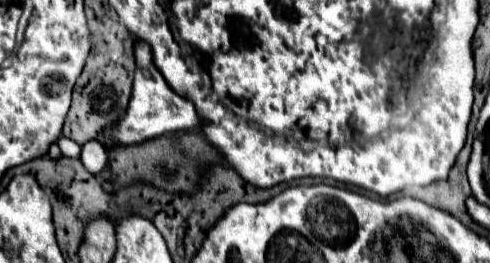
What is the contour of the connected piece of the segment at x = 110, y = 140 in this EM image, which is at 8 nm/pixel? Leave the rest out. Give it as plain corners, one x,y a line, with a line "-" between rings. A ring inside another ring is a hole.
135,45
135,57
137,57
137,71
133,81
133,93
131,93
131,105
125,113
125,117
111,129
101,131
101,143
107,149
115,149
119,145
137,145
143,141
149,141
153,137
159,137
169,131
181,131
181,129
199,129
201,121
195,111
195,105
187,101
185,97
179,97
163,79
163,75
155,69
151,61
151,51
147,45

